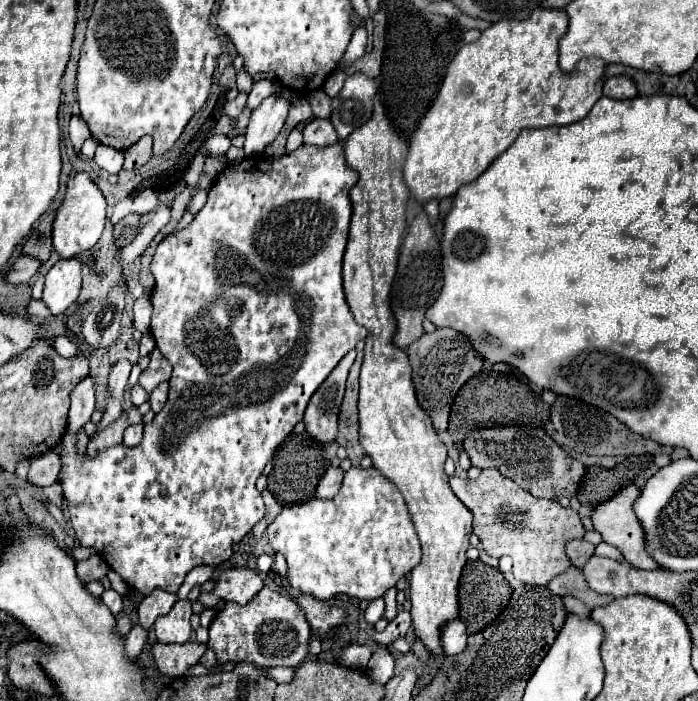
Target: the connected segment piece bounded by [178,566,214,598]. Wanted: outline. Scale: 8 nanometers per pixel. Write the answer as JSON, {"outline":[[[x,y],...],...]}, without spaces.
{"outline":[[[200,566],[200,568],[192,570],[188,574],[188,578],[184,580],[184,586],[178,590],[178,598],[186,598],[194,586],[202,586],[204,582],[208,582],[212,578],[212,572],[214,572],[214,568],[210,568],[210,566]]]}

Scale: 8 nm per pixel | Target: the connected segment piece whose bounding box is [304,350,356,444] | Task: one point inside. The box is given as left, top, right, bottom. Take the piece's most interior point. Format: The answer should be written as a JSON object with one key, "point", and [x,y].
{"point":[321,417]}

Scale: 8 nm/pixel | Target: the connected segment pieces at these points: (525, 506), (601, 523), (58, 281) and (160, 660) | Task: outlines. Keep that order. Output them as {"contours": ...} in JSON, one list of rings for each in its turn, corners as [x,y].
{"contours":[[[[482,470],[478,480],[452,476],[450,488],[474,514],[474,534],[478,534],[484,550],[496,558],[508,554],[513,561],[512,573],[520,582],[546,586],[572,566],[566,556],[566,544],[582,538],[586,532],[576,510],[552,500],[534,498],[498,470]]],[[[630,484],[626,488],[622,488],[612,500],[600,504],[594,514],[592,514],[592,522],[594,522],[594,528],[602,534],[602,540],[620,548],[622,554],[624,554],[624,560],[628,560],[632,566],[636,568],[642,568],[642,570],[654,570],[654,568],[660,568],[656,564],[656,560],[646,552],[646,536],[644,536],[644,528],[640,524],[640,520],[636,518],[634,514],[634,500],[640,496],[640,490]]],[[[76,258],[58,260],[46,274],[42,302],[48,306],[50,314],[62,314],[70,304],[76,302],[82,288],[80,262]]],[[[190,640],[186,644],[168,644],[168,646],[154,646],[152,656],[156,668],[162,674],[170,674],[170,678],[180,678],[186,674],[188,668],[196,666],[202,654],[208,650],[206,644]]]]}

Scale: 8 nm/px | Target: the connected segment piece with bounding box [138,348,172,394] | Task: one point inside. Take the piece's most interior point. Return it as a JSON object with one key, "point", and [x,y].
{"point":[159,370]}

